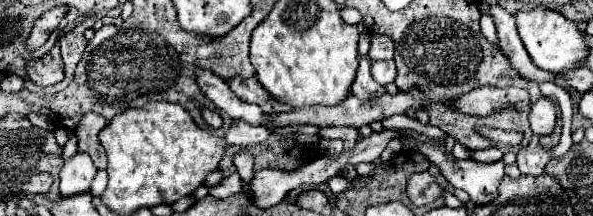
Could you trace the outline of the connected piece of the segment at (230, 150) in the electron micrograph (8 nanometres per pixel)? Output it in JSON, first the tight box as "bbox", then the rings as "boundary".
{"bbox":[220,146,238,176],"boundary":[[[228,146],[226,152],[224,152],[224,156],[222,156],[222,160],[220,160],[220,172],[222,172],[224,176],[234,174],[234,164],[232,164],[234,152],[238,152],[238,148],[236,148],[236,146]]]}

